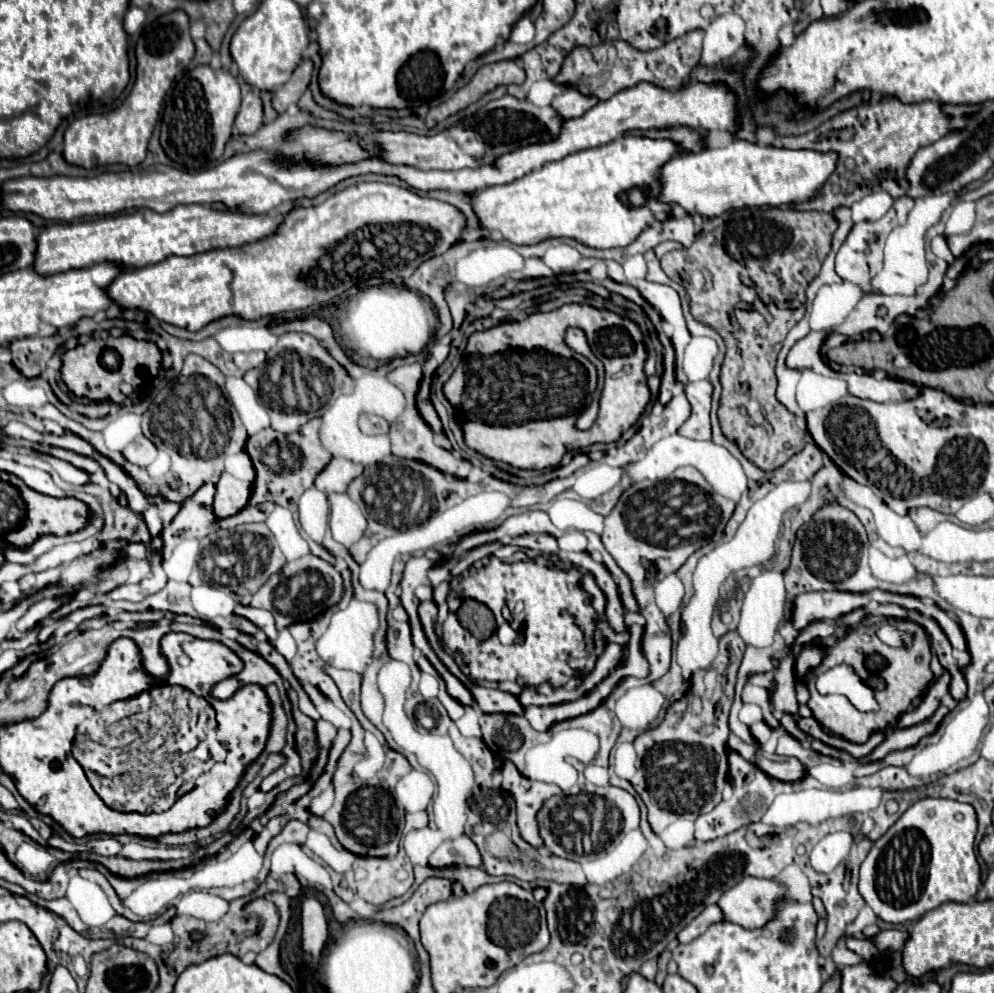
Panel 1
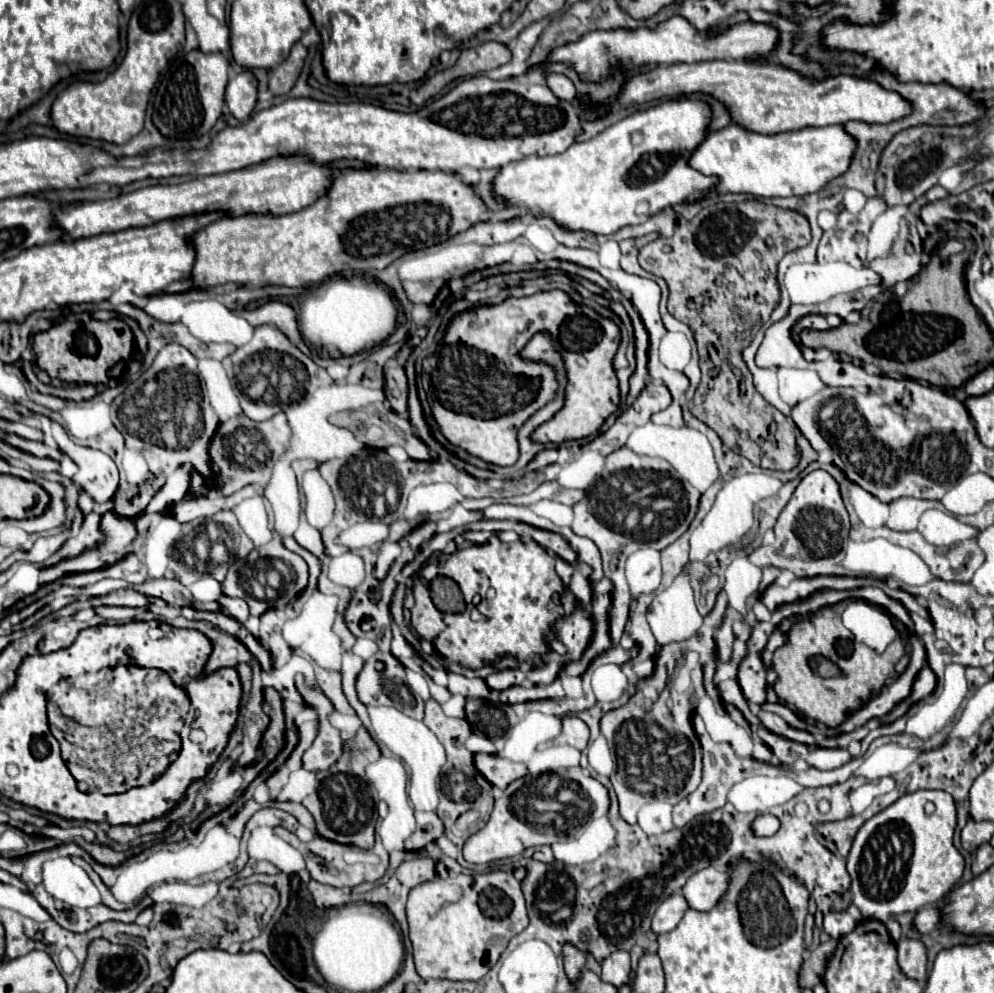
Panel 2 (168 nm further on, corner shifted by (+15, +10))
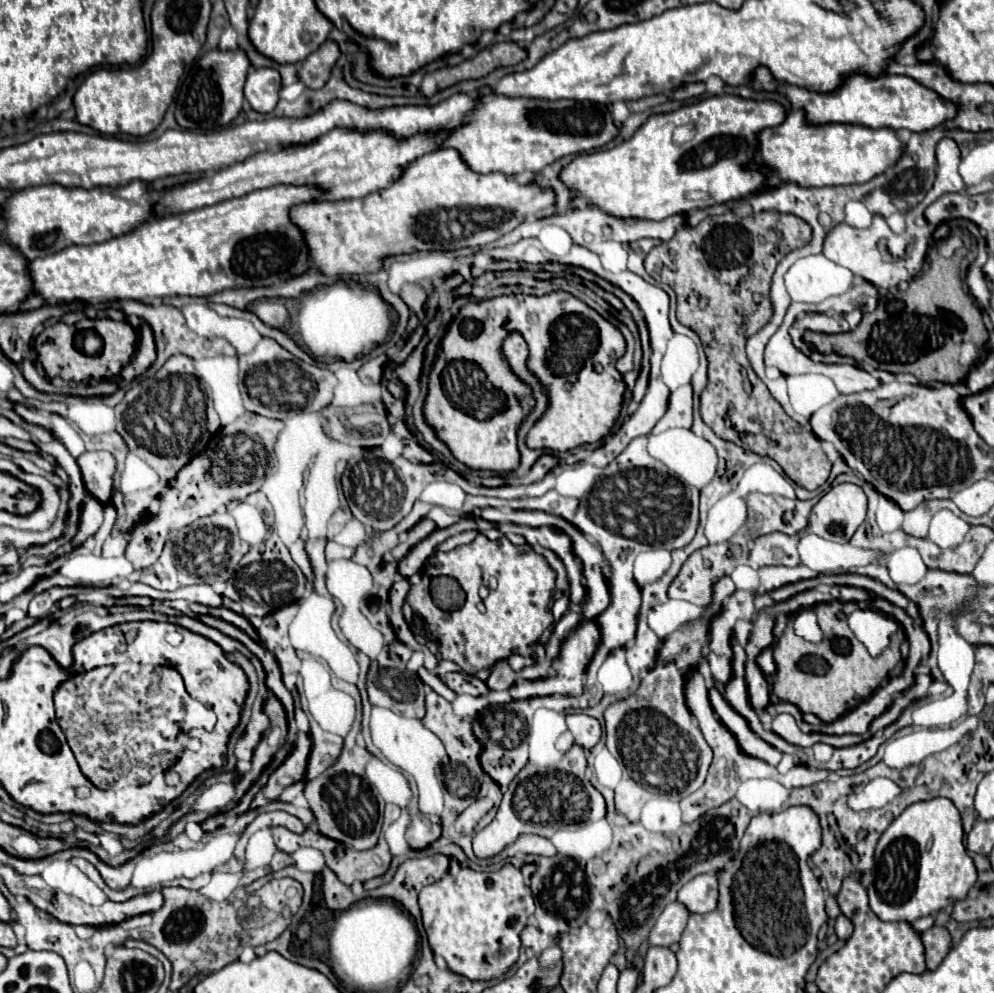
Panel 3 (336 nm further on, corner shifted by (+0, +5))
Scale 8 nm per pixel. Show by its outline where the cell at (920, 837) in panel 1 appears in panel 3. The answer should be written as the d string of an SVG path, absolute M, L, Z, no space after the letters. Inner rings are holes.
M948 798L908 806L878 840L876 866L870 872L872 884L868 884L872 912L888 922L914 922L966 898L976 882L976 868L962 838L960 812Z

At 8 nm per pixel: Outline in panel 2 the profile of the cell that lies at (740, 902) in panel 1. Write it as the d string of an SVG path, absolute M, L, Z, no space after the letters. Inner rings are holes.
M709 867L687 881L683 895L691 909L709 911L717 901L721 901L721 897L725 897L725 889L729 889L729 871Z

